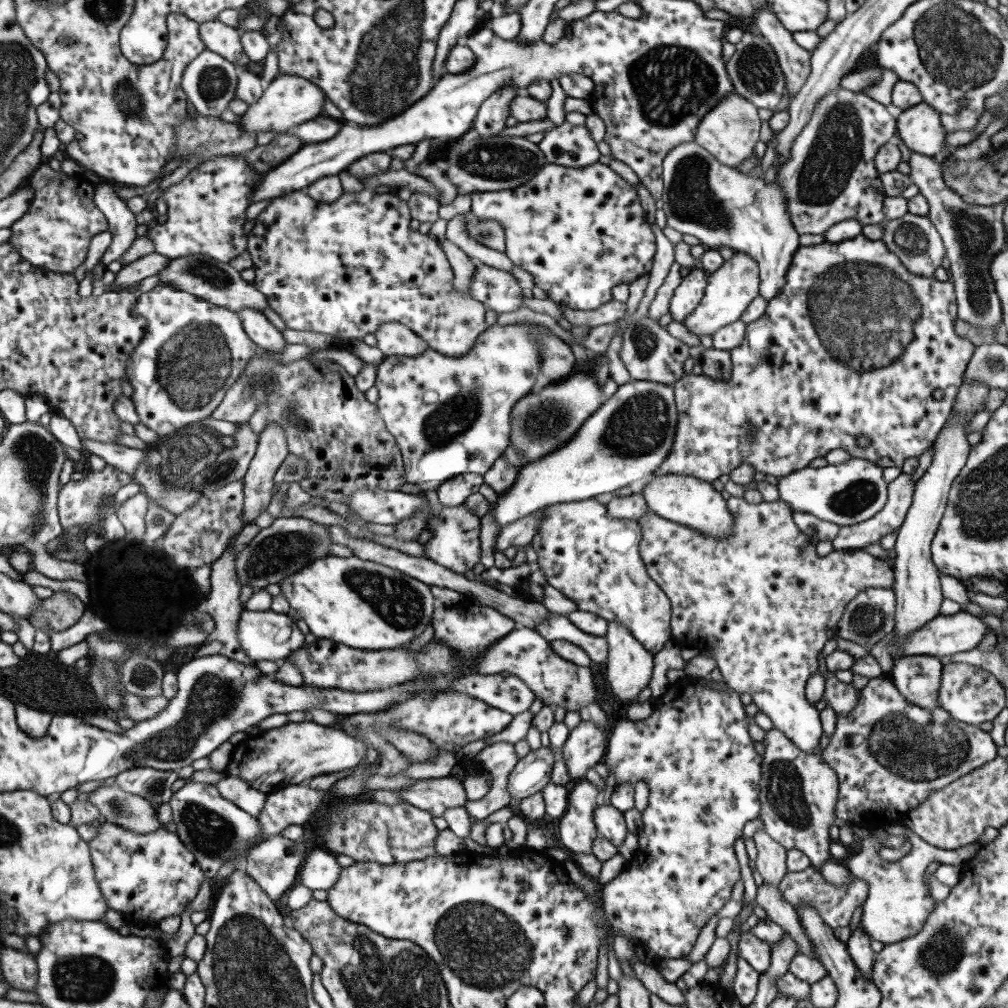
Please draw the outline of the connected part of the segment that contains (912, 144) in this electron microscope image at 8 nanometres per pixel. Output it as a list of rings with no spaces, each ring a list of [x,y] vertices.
[[[924,101],[898,116],[897,130],[906,147],[920,155],[933,158],[946,148],[946,131],[939,112]]]

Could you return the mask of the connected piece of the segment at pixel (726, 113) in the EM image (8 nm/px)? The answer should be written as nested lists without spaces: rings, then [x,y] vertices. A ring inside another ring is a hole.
[[[733,91],[701,118],[693,142],[710,152],[721,164],[731,168],[738,167],[752,157],[760,138],[761,122],[757,106]]]

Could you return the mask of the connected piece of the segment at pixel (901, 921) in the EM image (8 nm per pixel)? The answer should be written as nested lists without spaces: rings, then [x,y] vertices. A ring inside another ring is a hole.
[[[910,836],[911,851],[897,861],[884,860],[879,853],[881,844],[874,837],[863,838],[860,842],[860,852],[847,856],[841,864],[855,875],[868,883],[868,898],[863,902],[863,915],[860,925],[868,933],[870,940],[884,944],[896,943],[900,940],[916,936],[926,924],[928,915],[935,909],[937,903],[929,894],[929,888],[924,883],[926,868],[932,861],[962,862],[966,858],[976,856],[982,848],[979,842],[958,850],[942,850],[924,842],[919,836]]]

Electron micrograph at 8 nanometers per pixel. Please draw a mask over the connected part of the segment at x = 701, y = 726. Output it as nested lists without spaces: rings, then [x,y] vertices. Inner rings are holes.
[[[684,676],[676,684],[670,685],[666,693],[660,695],[655,700],[654,712],[644,720],[620,721],[616,724],[606,748],[604,765],[608,771],[612,771],[615,776],[616,785],[622,783],[636,784],[639,780],[644,780],[650,789],[647,808],[642,814],[642,830],[637,835],[639,850],[634,858],[629,861],[626,867],[616,878],[604,884],[598,884],[598,898],[601,900],[601,907],[605,912],[605,917],[609,922],[610,930],[616,934],[623,934],[634,945],[641,944],[647,946],[657,956],[662,959],[676,959],[686,957],[690,954],[692,946],[700,934],[700,929],[706,926],[706,922],[723,908],[732,897],[734,884],[741,880],[741,868],[735,853],[735,842],[743,836],[742,829],[746,822],[758,818],[760,814],[759,792],[761,791],[761,774],[763,756],[759,756],[754,747],[754,740],[749,733],[749,724],[752,718],[744,712],[744,705],[740,701],[740,696],[734,690],[724,686],[725,691],[720,692],[703,685],[704,680],[699,680],[692,676]]]

